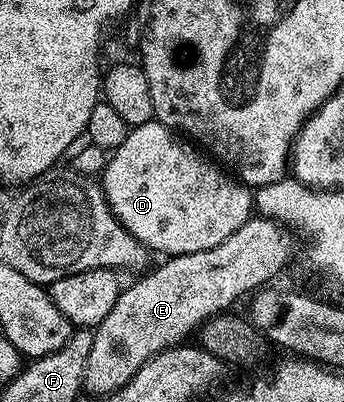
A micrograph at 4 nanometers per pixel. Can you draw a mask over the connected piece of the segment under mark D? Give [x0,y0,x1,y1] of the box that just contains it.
[100,119,254,257]

